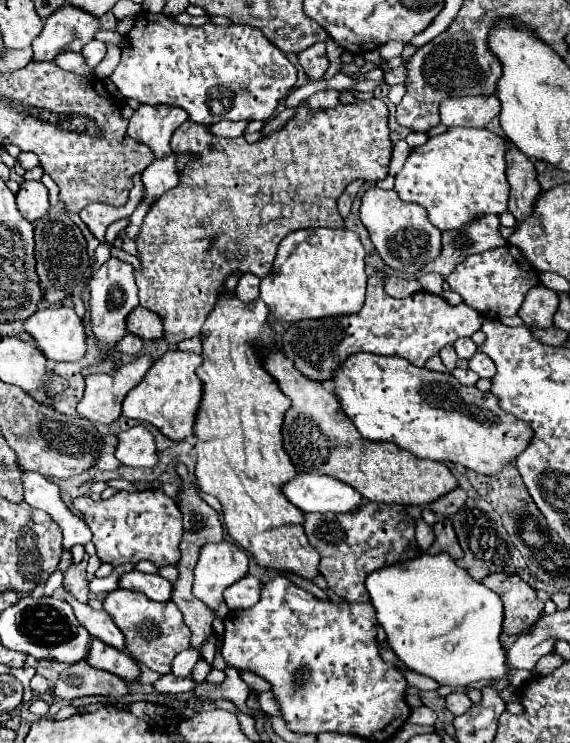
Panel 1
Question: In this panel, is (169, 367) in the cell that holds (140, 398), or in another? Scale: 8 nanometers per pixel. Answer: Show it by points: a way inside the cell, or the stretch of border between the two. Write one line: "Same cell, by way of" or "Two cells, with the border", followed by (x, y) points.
Same cell, by way of (166, 390)

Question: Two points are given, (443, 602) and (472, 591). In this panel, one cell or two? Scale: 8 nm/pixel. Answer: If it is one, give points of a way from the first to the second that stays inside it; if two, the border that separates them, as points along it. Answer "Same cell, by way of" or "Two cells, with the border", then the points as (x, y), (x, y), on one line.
Same cell, by way of (458, 597)

